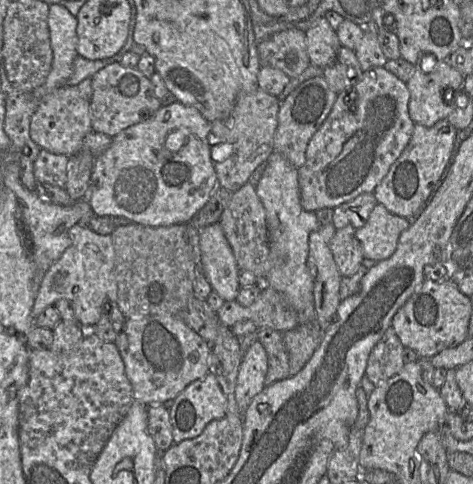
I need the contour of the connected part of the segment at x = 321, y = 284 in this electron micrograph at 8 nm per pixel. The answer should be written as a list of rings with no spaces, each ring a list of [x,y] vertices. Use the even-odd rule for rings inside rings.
[[[331,222],[309,235],[309,255],[307,265],[313,280],[314,304],[317,321],[327,330],[336,317],[341,303],[341,274],[330,249],[330,241],[336,232]]]

